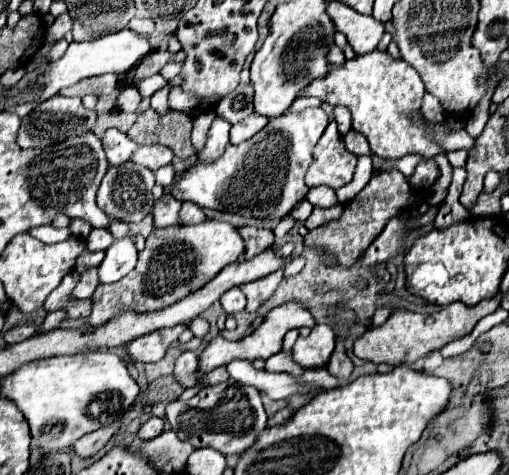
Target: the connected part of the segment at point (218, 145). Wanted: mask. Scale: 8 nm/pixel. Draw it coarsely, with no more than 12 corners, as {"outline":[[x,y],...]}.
{"outline":[[217,116],[199,160],[215,160],[229,144],[231,124]]}

